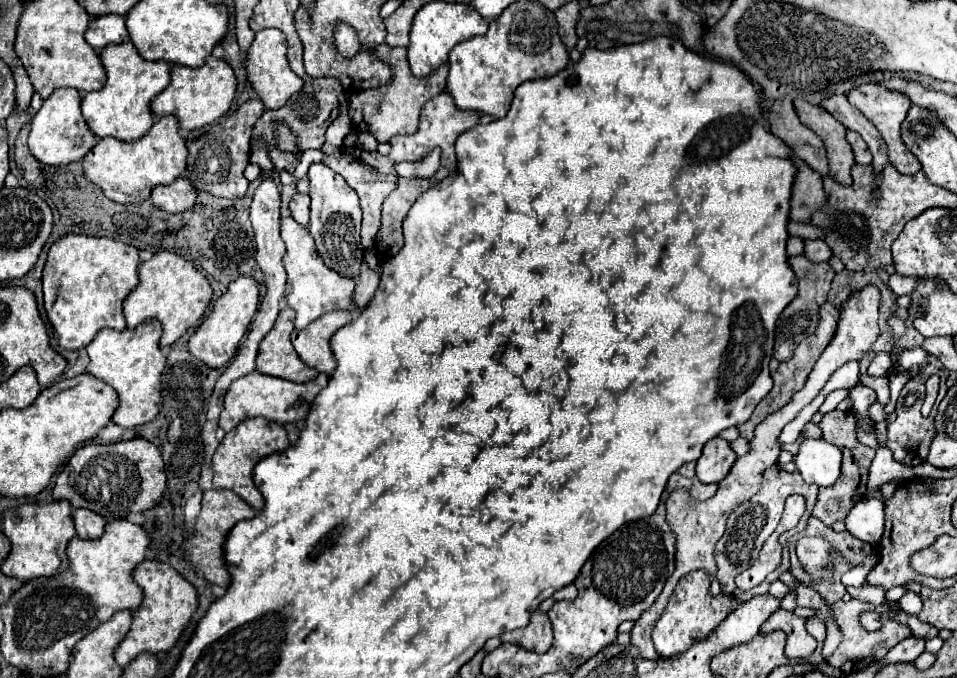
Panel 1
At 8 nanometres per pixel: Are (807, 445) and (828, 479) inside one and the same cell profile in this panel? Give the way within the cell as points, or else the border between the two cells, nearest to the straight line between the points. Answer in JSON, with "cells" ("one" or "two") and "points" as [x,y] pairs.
{"cells":"one","points":[[818,461]]}

